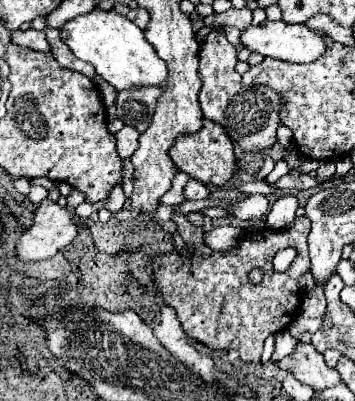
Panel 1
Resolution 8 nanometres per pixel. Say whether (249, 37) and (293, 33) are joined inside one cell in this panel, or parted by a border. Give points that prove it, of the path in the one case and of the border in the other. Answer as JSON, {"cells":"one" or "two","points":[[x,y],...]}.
{"cells":"one","points":[[271,36]]}

